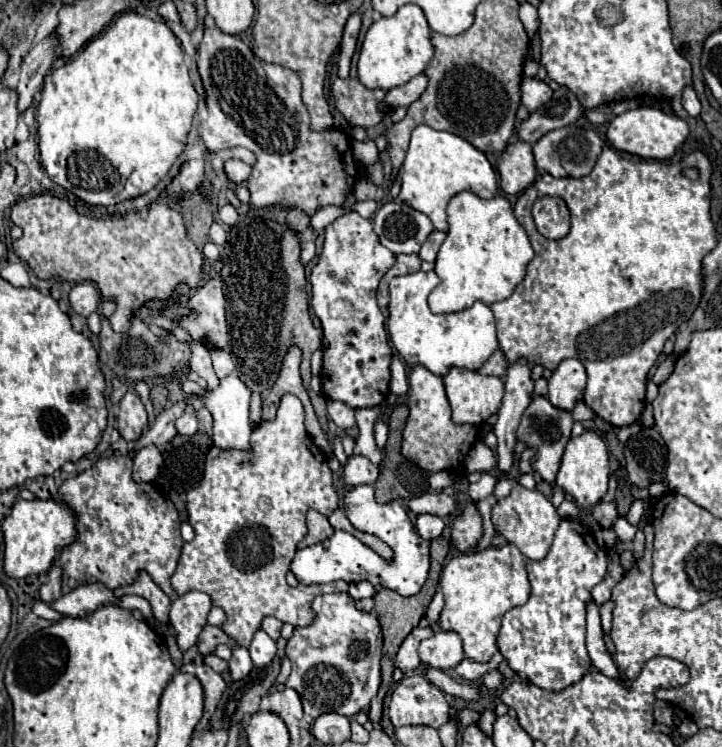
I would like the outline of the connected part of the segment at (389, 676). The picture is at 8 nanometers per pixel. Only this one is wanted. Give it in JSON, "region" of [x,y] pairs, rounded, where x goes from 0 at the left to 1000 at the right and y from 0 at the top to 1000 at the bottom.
{"region":[[[605,719],[597,724],[597,762],[594,762],[594,775],[589,778],[589,786],[572,797],[572,799],[555,799],[550,797],[547,791],[539,791],[539,788],[528,788],[525,794],[519,794],[517,805],[519,805],[519,821],[522,821],[522,829],[530,839],[530,882],[528,882],[528,920],[525,920],[525,928],[517,933],[514,938],[514,949],[511,949],[511,963],[514,968],[522,973],[525,971],[525,963],[528,963],[528,952],[530,952],[530,936],[539,925],[539,917],[544,912],[544,896],[547,896],[547,877],[550,877],[550,869],[555,866],[558,855],[569,847],[569,842],[575,837],[580,837],[583,826],[589,823],[602,791],[605,791],[605,783],[608,783],[608,770],[611,770],[611,762],[614,762],[614,754],[619,748],[619,740],[622,740],[622,724],[616,719]]]}

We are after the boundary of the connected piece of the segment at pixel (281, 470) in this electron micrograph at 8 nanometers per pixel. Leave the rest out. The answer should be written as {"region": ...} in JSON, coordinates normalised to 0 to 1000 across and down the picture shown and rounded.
{"region":[[[395,529],[392,537],[389,537],[389,542],[386,542],[384,558],[381,558],[378,564],[364,564],[361,572],[353,572],[353,574],[350,574],[350,580],[348,580],[348,601],[345,601],[345,604],[328,604],[328,601],[306,604],[306,601],[295,598],[295,601],[287,606],[281,644],[276,647],[276,652],[270,652],[270,655],[265,655],[265,657],[259,660],[262,703],[265,703],[267,711],[270,711],[270,722],[267,722],[265,727],[256,727],[256,730],[253,730],[253,738],[251,738],[251,746],[248,746],[248,756],[245,756],[245,762],[242,762],[240,772],[237,772],[237,783],[240,783],[242,794],[245,794],[245,797],[256,797],[256,794],[262,794],[262,791],[284,791],[284,794],[289,794],[292,802],[295,802],[295,810],[312,815],[312,821],[314,821],[314,831],[312,831],[312,837],[309,837],[306,842],[309,842],[314,850],[323,850],[323,855],[328,855],[328,861],[331,861],[334,866],[345,866],[345,863],[348,863],[350,850],[353,850],[353,845],[359,842],[361,829],[370,826],[370,823],[378,823],[378,826],[384,826],[384,829],[392,831],[392,834],[403,834],[406,839],[425,839],[425,837],[431,837],[434,829],[436,829],[436,821],[434,821],[434,815],[431,815],[434,802],[442,799],[442,797],[447,797],[447,794],[470,794],[470,791],[472,791],[472,794],[481,794],[483,783],[474,776],[471,776],[470,780],[461,778],[453,782],[429,783],[429,786],[422,786],[422,783],[400,786],[400,783],[398,783],[398,778],[395,778],[398,759],[400,759],[400,754],[403,754],[403,748],[406,748],[406,743],[409,743],[409,738],[411,738],[411,727],[425,716],[422,687],[425,687],[428,681],[436,681],[436,684],[442,684],[442,687],[447,687],[447,689],[458,689],[458,687],[461,687],[461,681],[464,681],[461,633],[458,633],[458,628],[456,628],[456,622],[453,622],[450,609],[439,601],[439,596],[428,588],[428,582],[425,582],[425,577],[422,577],[422,569],[420,569],[420,542],[417,542],[417,537],[414,537],[409,529]]]}

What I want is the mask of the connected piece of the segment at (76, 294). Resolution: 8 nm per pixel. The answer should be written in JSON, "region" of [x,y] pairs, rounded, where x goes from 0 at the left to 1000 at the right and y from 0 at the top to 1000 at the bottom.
{"region":[[[109,379],[96,390],[96,406],[104,419],[120,424],[123,419],[134,416],[137,390],[126,379]]]}

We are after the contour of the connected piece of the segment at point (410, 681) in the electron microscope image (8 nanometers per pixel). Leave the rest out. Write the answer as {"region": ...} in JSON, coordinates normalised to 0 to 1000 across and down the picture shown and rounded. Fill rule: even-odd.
{"region":[[[561,904],[542,930],[539,963],[544,973],[591,971],[608,976],[619,963],[619,936],[586,904]]]}

